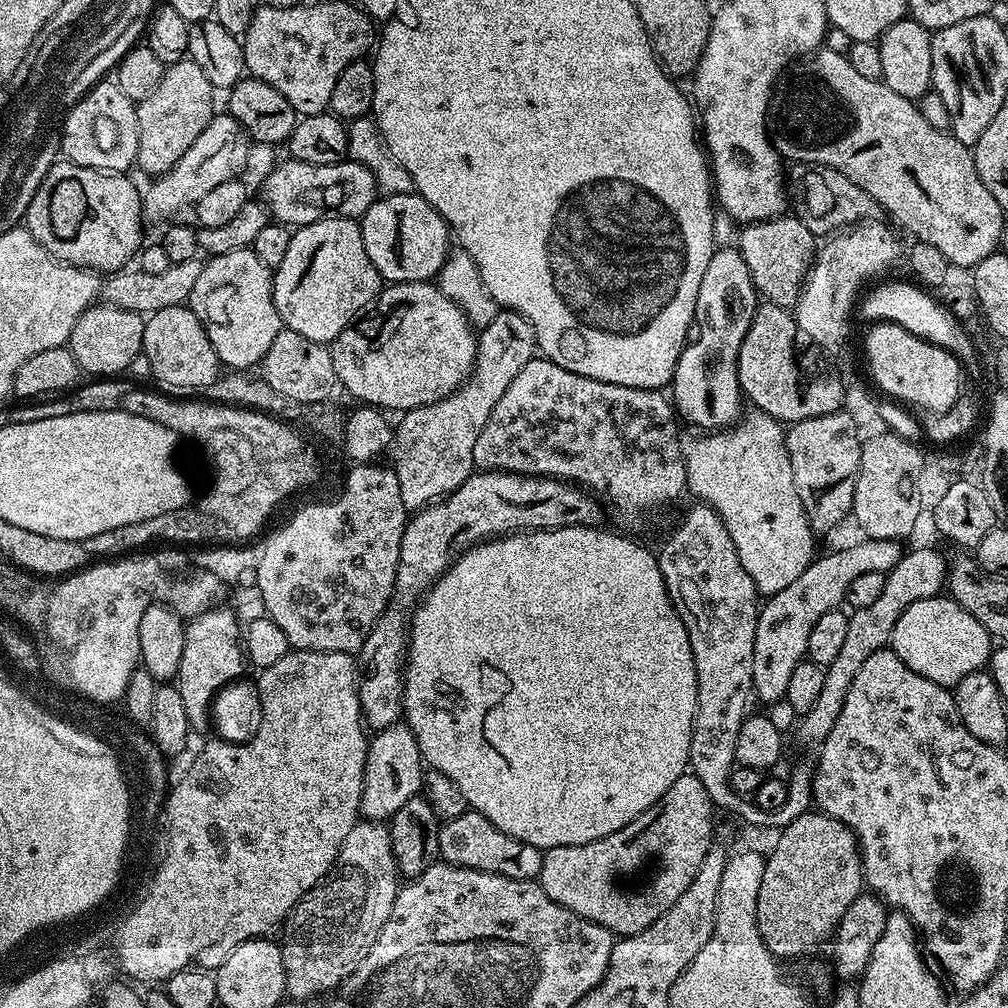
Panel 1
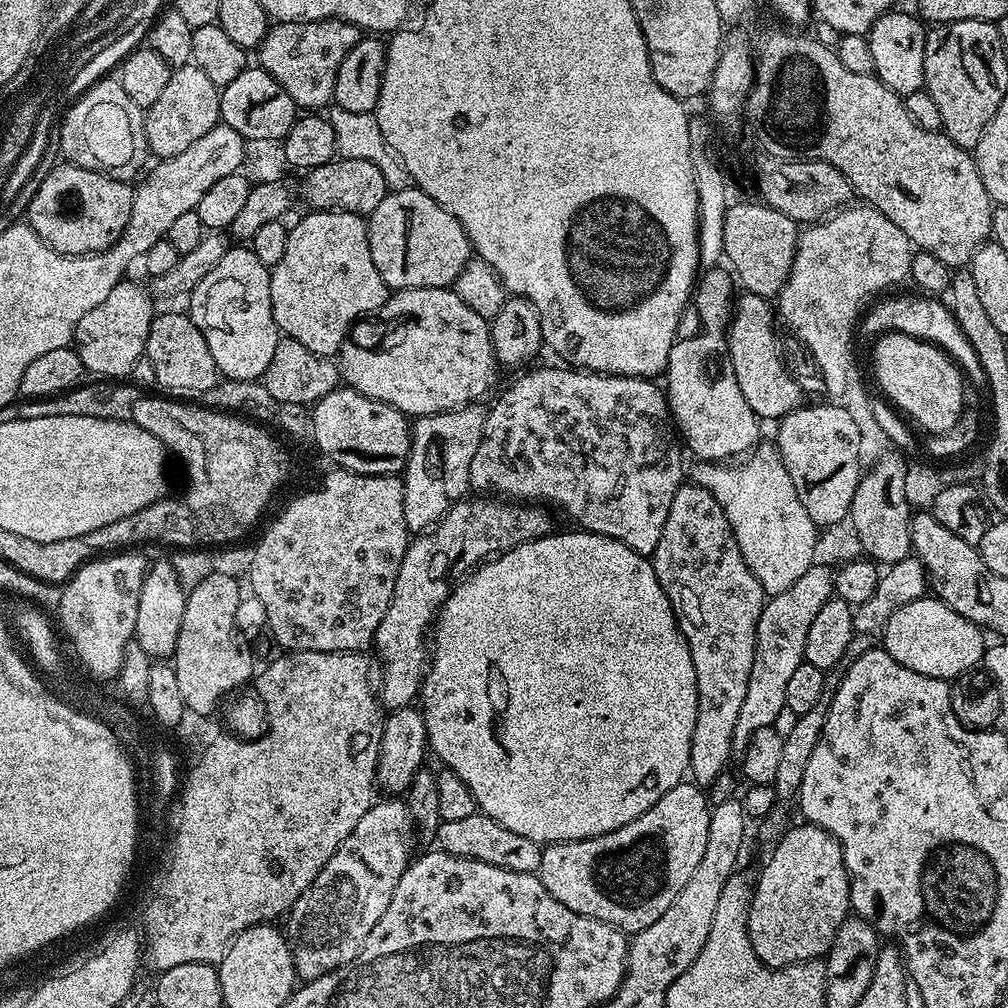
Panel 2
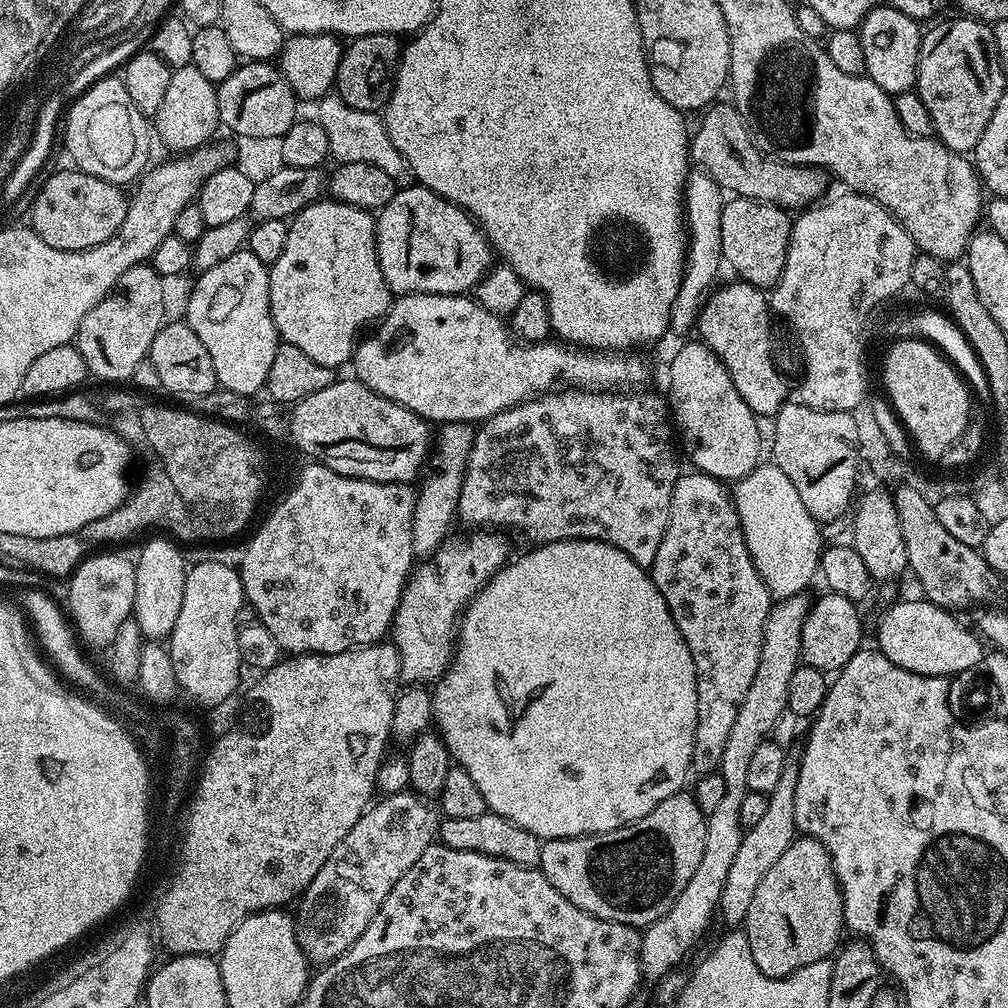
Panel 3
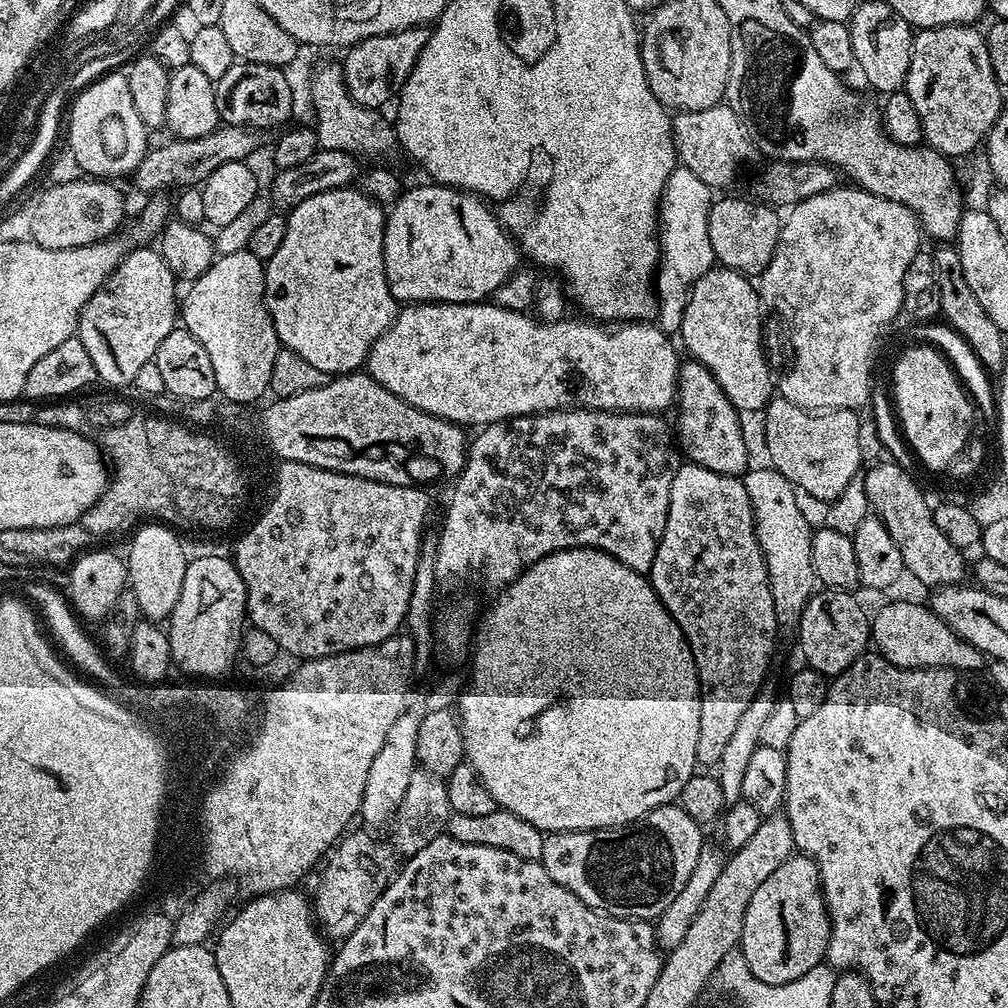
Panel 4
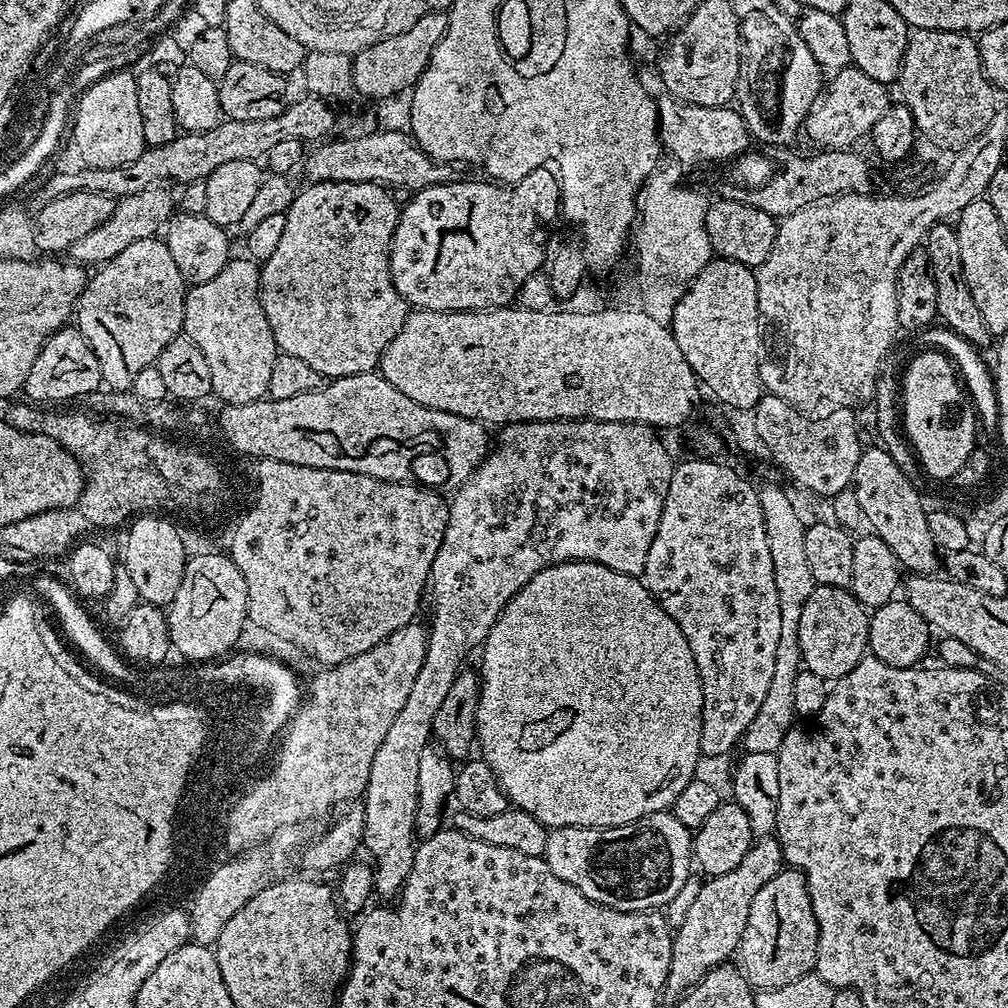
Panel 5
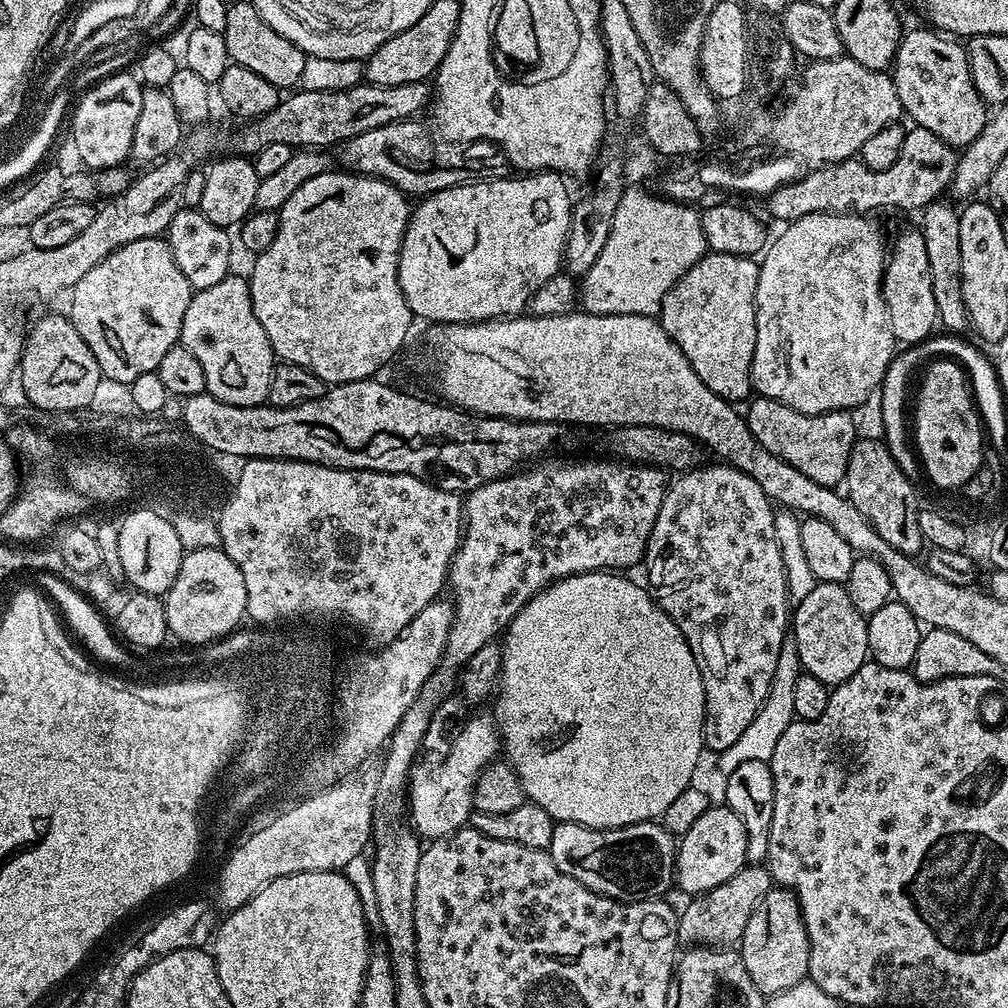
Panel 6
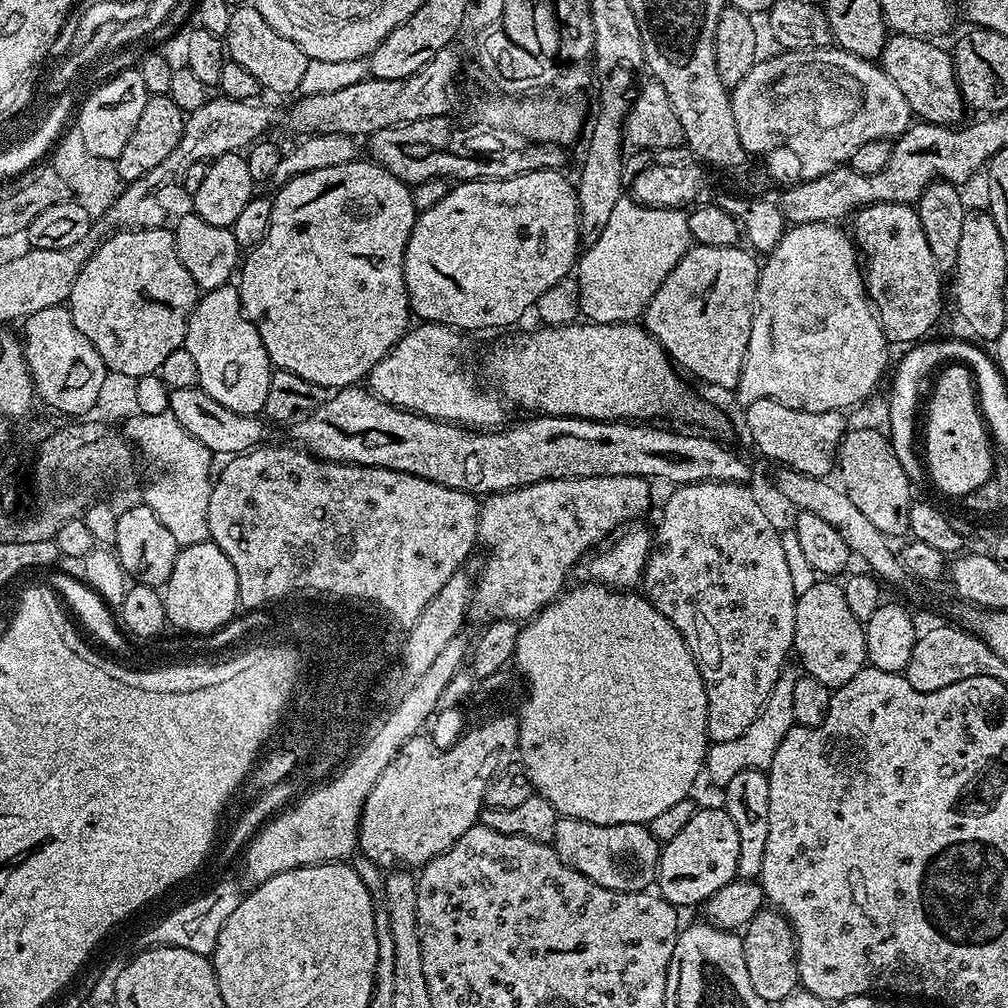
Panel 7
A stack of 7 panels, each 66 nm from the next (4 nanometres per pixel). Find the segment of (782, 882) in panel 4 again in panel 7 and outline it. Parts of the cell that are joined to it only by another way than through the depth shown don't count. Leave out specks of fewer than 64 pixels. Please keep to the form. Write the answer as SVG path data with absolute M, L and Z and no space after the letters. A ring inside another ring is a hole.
M762 910L743 929L744 957L746 958L746 974L750 974L750 982L754 986L758 998L767 1000L769 1005L779 1005L780 1001L797 991L800 975L796 965L796 935L792 933L792 925L778 911Z

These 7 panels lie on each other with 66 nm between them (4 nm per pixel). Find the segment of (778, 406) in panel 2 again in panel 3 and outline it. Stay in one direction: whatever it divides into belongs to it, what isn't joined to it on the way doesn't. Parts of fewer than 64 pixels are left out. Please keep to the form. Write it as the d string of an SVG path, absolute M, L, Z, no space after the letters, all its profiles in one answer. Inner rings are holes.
M735 283L728 284L725 288L717 287L703 301L699 311L699 339L724 363L736 390L750 410L757 417L772 418L789 396L788 384L772 361L774 316L770 311L770 300L761 289L752 284Z

